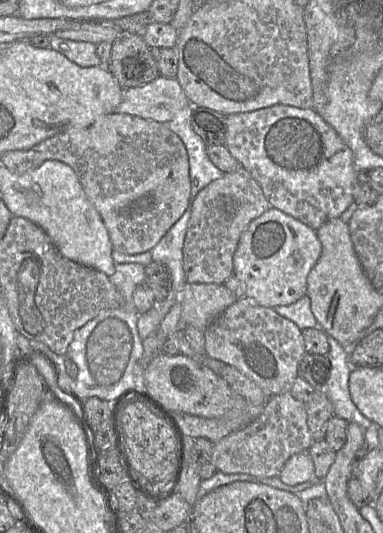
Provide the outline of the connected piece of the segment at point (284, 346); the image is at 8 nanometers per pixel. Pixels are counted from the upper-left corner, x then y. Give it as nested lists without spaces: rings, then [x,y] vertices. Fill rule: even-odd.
[[[247,297],[226,308],[203,335],[206,356],[236,368],[269,397],[289,393],[298,377],[298,365],[307,354],[302,330],[295,323]]]

